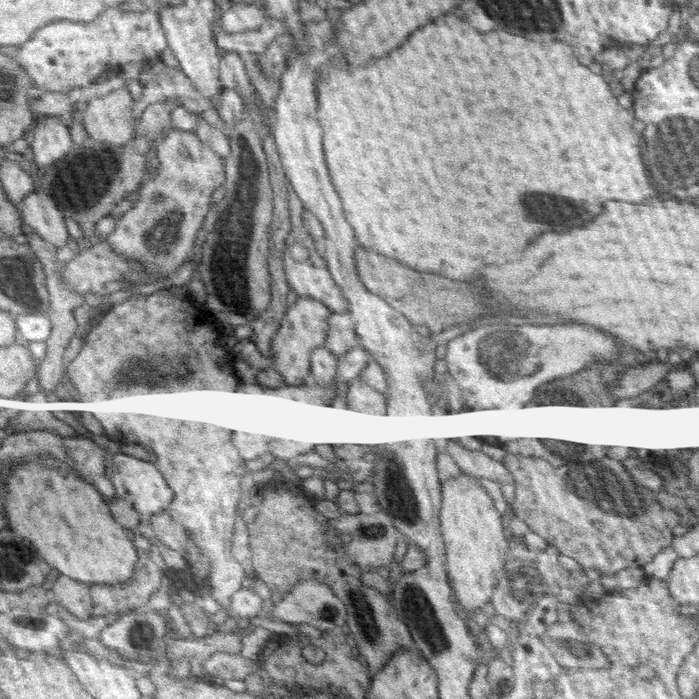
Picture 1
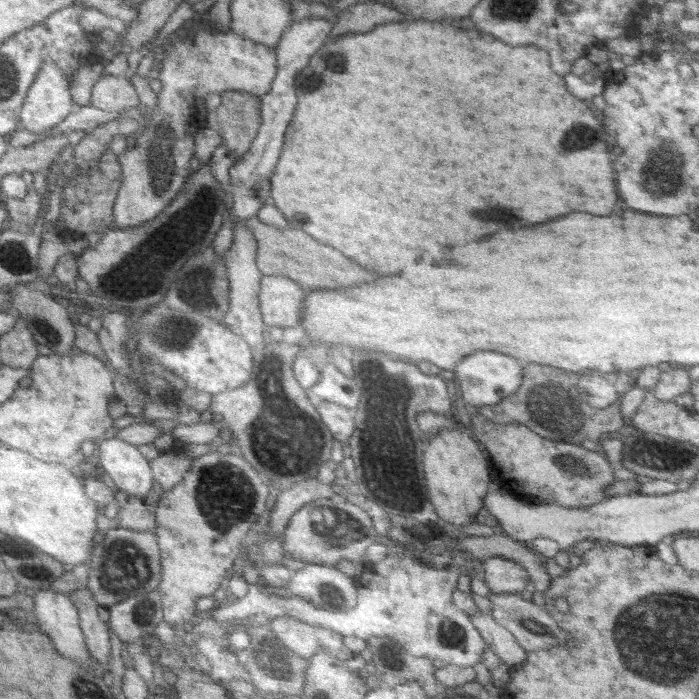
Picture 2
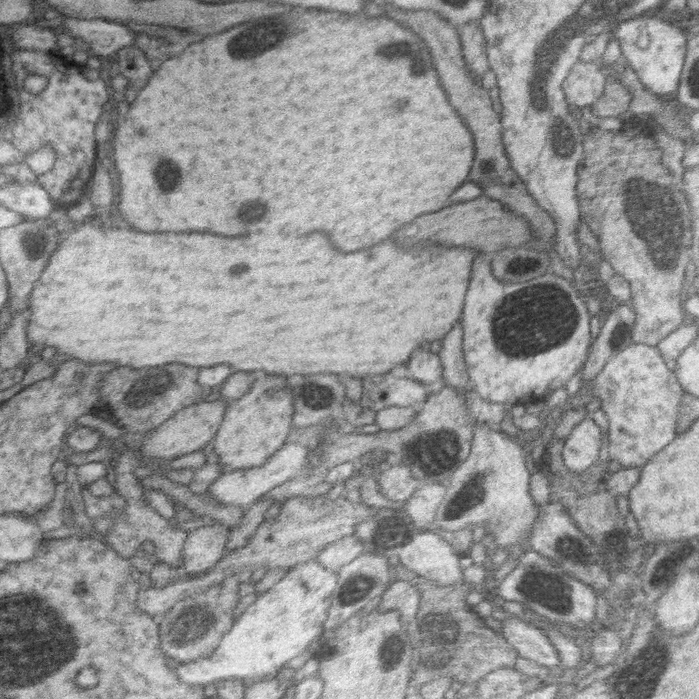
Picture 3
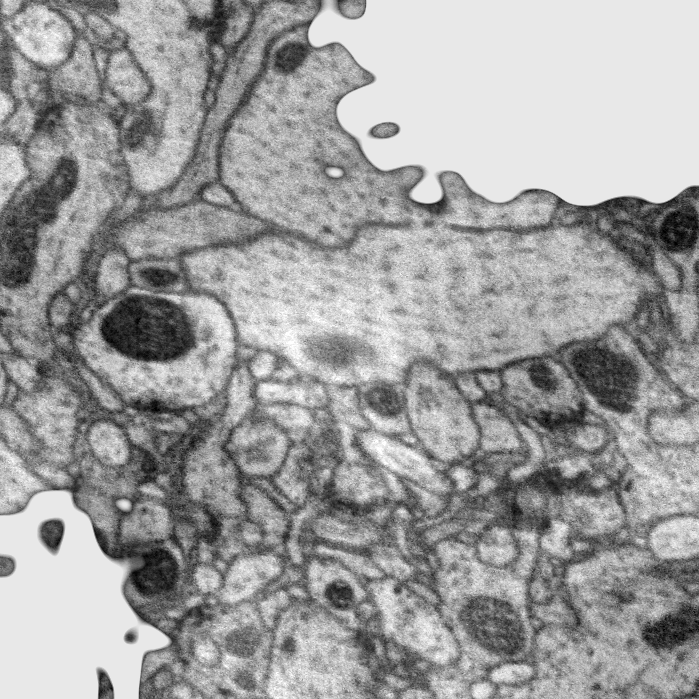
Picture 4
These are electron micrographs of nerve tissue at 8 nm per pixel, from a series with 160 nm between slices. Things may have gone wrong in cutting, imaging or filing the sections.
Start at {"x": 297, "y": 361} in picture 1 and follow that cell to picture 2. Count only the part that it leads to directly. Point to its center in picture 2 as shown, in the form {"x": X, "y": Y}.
{"x": 275, "y": 428}

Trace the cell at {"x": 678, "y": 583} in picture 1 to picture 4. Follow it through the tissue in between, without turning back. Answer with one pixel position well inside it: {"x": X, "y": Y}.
{"x": 680, "y": 538}

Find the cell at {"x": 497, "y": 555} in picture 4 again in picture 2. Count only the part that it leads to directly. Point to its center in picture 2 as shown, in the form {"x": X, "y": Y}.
{"x": 506, "y": 576}

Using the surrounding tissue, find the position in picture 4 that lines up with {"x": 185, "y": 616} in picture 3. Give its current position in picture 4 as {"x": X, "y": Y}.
{"x": 509, "y": 613}

